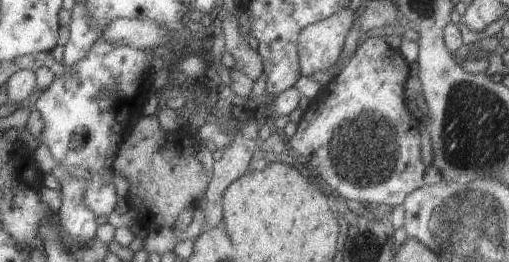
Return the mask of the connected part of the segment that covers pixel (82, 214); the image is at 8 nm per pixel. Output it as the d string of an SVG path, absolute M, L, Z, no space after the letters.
M61 165L53 168L49 174L61 184L59 195L62 204L59 208L59 221L66 228L72 243L89 243L97 234L97 215L86 203L85 195L88 187L87 179L75 178L69 174L67 167Z

